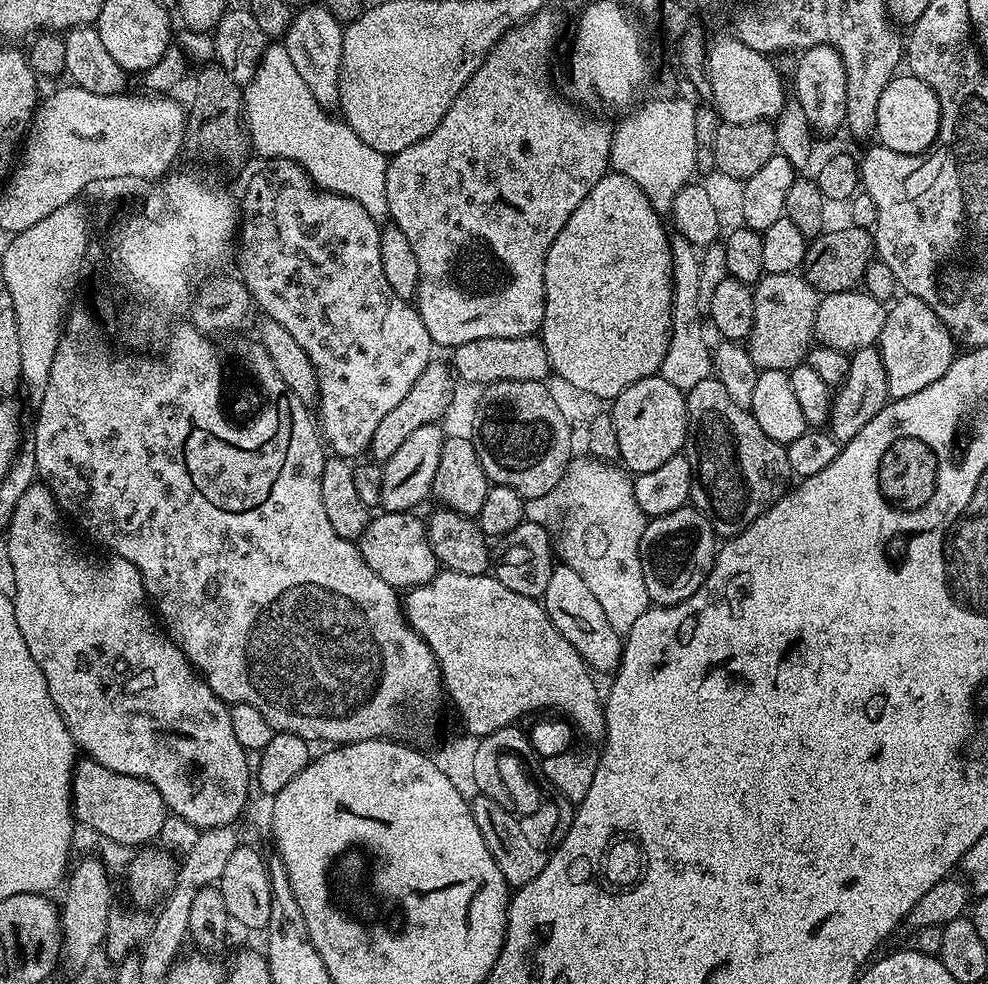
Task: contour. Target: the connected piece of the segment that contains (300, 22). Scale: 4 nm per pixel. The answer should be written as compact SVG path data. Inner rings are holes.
M316 2L309 8L297 11L288 24L288 31L282 37L286 54L294 61L298 70L298 81L308 96L318 98L325 106L336 106L340 103L340 71L342 70L342 42L344 28L339 20L324 8L323 3Z

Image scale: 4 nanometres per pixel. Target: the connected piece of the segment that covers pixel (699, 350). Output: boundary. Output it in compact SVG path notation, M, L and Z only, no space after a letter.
M676 238L672 243L672 337L666 350L666 358L662 358L662 366L658 375L666 378L670 386L678 386L678 390L687 394L698 382L709 379L713 375L713 349L708 348L708 340L704 337L706 316L699 300L701 293L698 272L700 256L689 240Z

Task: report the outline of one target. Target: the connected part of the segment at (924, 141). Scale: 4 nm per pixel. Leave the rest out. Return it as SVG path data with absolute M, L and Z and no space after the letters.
M897 74L882 90L882 98L878 102L878 122L875 139L883 147L894 150L898 154L918 154L926 152L936 140L940 129L940 103L935 90L926 82L922 82L911 74Z

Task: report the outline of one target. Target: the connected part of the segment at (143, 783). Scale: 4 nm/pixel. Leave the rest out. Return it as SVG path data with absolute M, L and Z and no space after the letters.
M91 758L77 759L76 768L72 771L72 810L75 819L87 827L93 827L97 834L112 839L116 843L127 846L151 845L159 837L163 822L169 816L168 807L164 805L162 794L150 781L134 778L126 774L118 774L114 770L106 770L106 766Z

